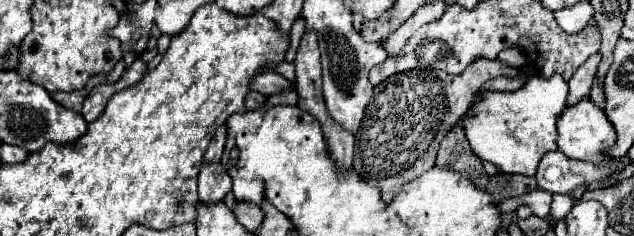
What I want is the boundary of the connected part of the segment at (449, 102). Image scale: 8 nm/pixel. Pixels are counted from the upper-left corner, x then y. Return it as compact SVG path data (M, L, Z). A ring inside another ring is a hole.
M479 58L457 76L429 68L389 76L375 86L375 94L365 108L361 128L355 136L353 170L363 182L377 184L383 202L391 204L407 182L413 182L435 166L441 140L469 110L475 92L491 78L517 76L517 72L499 60Z

